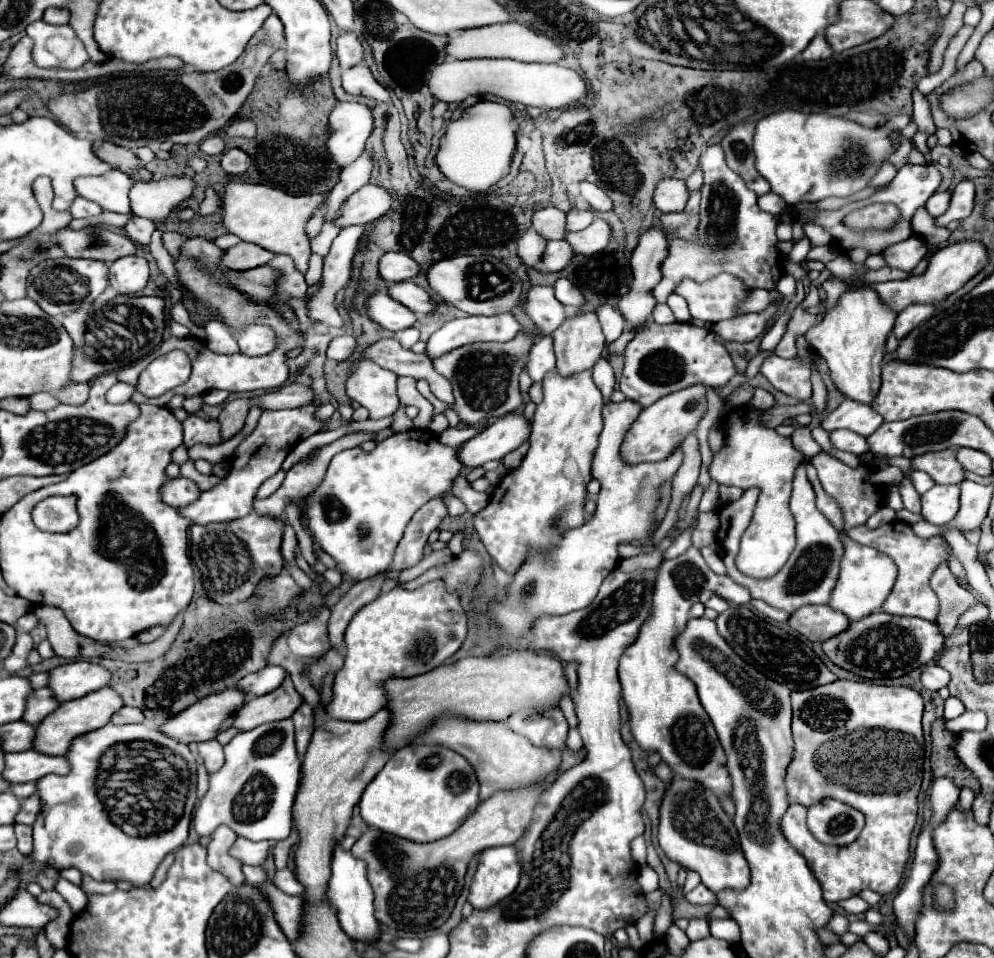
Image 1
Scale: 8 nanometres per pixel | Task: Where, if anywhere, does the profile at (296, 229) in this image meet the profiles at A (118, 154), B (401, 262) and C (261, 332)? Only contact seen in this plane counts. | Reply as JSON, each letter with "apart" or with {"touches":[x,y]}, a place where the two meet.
{"A":"apart","B":"apart","C":"apart"}

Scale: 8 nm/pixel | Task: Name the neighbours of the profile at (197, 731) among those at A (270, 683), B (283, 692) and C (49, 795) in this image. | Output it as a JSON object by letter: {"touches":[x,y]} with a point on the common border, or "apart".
{"A":{"touches":[243,690]},"B":{"touches":[238,710]},"C":{"touches":[176,739]}}

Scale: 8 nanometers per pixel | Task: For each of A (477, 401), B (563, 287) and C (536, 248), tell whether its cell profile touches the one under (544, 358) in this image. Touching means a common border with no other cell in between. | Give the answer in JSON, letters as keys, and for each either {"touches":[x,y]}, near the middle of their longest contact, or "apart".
{"A":{"touches":[528,352]},"B":"apart","C":"apart"}

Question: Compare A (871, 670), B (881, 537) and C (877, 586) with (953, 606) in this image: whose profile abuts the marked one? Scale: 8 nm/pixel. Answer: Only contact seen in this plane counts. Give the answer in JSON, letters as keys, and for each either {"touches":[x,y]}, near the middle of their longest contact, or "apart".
{"A":{"touches":[940,628]},"B":{"touches":[934,590]},"C":"apart"}

